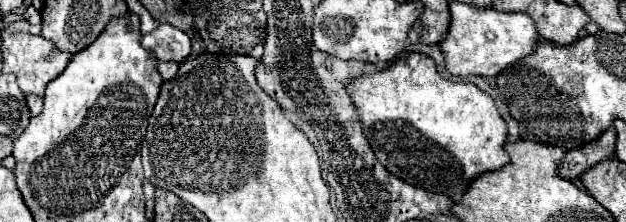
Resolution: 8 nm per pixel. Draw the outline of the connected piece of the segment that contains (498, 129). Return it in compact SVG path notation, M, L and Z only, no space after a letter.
M412 54L386 72L354 80L350 84L350 96L358 106L366 138L376 158L390 174L408 184L420 186L428 192L446 194L454 202L460 202L474 178L484 172L500 170L506 162L510 164L510 156L504 148L508 142L508 126L496 110L494 100L470 82L454 82L440 76L434 60L426 54Z

